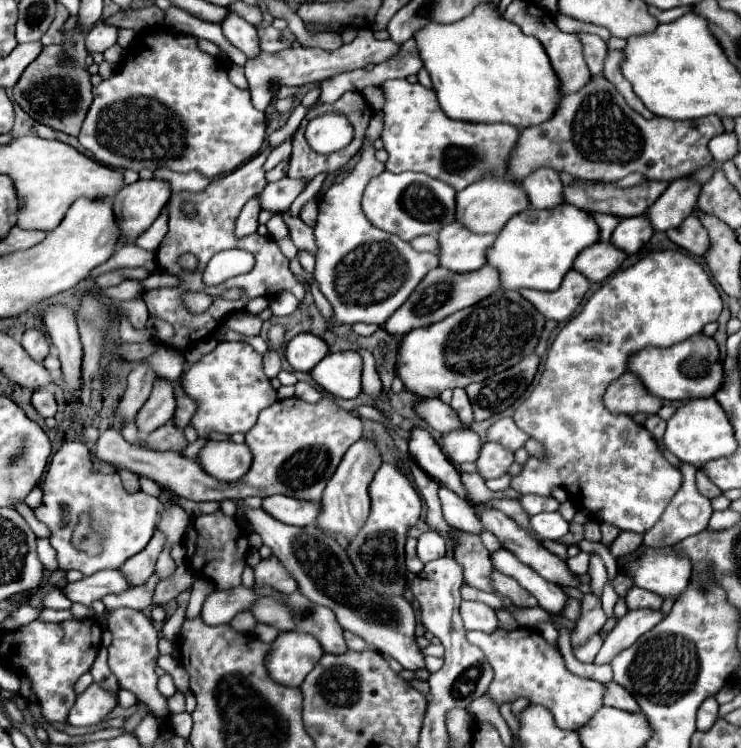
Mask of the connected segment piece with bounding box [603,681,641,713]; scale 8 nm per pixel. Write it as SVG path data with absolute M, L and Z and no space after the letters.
M607 683L605 685L607 691L605 691L605 697L603 697L603 703L609 705L609 707L615 707L615 709L623 709L623 711L629 711L629 713L639 713L639 705L637 701L631 697L631 693L627 693L623 687L619 687L617 683Z

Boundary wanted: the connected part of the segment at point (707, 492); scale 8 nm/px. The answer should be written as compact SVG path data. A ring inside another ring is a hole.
M697 471L697 491L703 495L703 497L707 497L707 499L713 499L713 497L717 497L717 495L721 495L721 491L719 491L719 487L715 487L701 471Z

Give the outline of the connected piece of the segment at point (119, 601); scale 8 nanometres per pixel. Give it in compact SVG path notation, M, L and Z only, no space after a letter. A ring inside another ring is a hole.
M151 575L151 579L147 583L143 583L141 587L133 587L131 591L119 593L119 595L107 595L107 607L119 609L119 607L131 607L131 609L139 609L143 611L145 607L151 605L151 597L153 597L153 589L157 585L159 577Z

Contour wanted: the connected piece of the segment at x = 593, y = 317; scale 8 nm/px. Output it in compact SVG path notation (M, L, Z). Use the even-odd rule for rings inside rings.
M669 249L669 251L653 251L653 253L649 253L647 257L643 257L641 261L637 261L635 265L631 265L629 269L619 271L619 273L615 273L613 277L609 277L609 279L605 281L605 285L603 285L601 289L597 289L597 291L589 297L589 301L583 305L581 313L579 313L577 317L571 317L571 319L567 321L567 325L561 329L561 333L557 335L557 339L553 341L553 345L551 345L551 349L549 349L549 353L547 353L547 361L545 361L545 371L543 371L541 383L533 389L533 393L529 395L529 399L523 401L523 403L515 409L515 415L513 415L515 423L519 425L519 429L527 431L533 439L537 439L537 441L541 441L541 443L545 445L547 459L545 459L545 461L539 461L539 459L531 457L531 459L523 465L523 471L521 471L517 477L513 477L511 487L513 487L515 491L519 491L521 495L529 495L529 493L535 493L535 495L551 495L551 487L563 487L569 495L577 495L577 497L571 497L571 501L573 501L579 509L587 509L589 515L591 515L593 519L611 523L611 525L615 525L615 527L619 527L619 529L623 529L623 531L633 531L633 533L645 533L645 531L649 531L649 529L661 519L665 507L669 505L669 501L673 499L673 495L675 495L675 493L679 491L679 487L683 485L683 477L681 477L681 471L679 471L677 467L669 465L669 461L661 455L661 451L659 451L659 447L657 447L653 435L651 435L643 425L633 423L633 419L627 417L627 415L611 415L611 413L603 407L603 393L605 393L605 389L607 389L607 385L609 385L611 381L615 381L617 377L621 377L621 375L627 371L627 357L629 357L631 353L639 351L639 349L643 349L643 347L647 347L647 345L671 347L671 345L675 345L675 343L679 343L679 341L683 341L683 339L687 339L687 337L699 333L699 331L703 329L703 325L707 325L707 323L711 323L711 321L717 321L719 313L721 313L721 295L719 295L717 287L711 283L711 279L709 279L709 275L705 273L705 269L703 269L691 255L685 255L685 253L681 253L681 251L673 251L673 249Z

